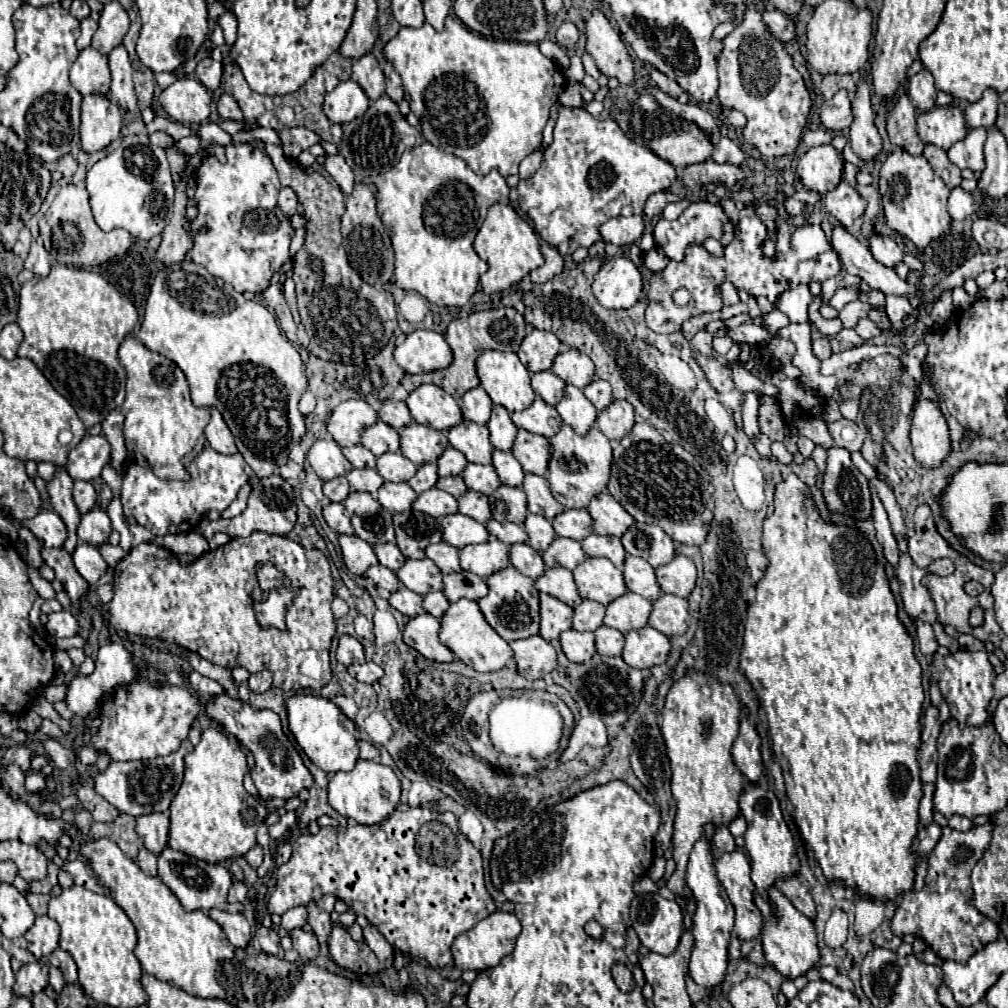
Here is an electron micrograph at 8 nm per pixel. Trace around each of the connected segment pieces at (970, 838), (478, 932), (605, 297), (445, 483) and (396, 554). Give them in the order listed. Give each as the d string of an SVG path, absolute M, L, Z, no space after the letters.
M985 823L981 827L973 827L967 833L959 833L951 827L943 827L943 835L939 839L939 843L935 845L933 853L929 855L929 871L925 877L925 887L921 891L911 891L909 895L903 897L901 905L895 911L895 917L891 921L891 929L895 935L903 937L907 933L913 933L917 937L921 937L941 959L945 961L955 961L955 963L965 963L975 951L979 951L985 943L991 943L999 937L999 929L997 923L991 921L989 917L985 917L975 905L971 905L973 901L973 887L971 887L971 871L973 865L977 865L977 861L983 857L985 849L989 849L989 841L993 837L993 823Z
M495 911L491 913L487 919L479 921L473 929L469 929L469 933L461 933L461 937L457 937L451 945L451 953L455 959L455 967L459 969L473 969L473 971L481 971L481 969L489 969L495 967L505 955L509 955L515 947L515 939L521 933L521 923L515 917L515 913L505 913L505 911Z
M625 257L603 263L593 281L593 295L607 309L631 309L643 291L639 269Z
M459 475L457 477L439 477L435 487L451 493L453 497L461 497L467 491L467 487L465 487L465 483L463 483L463 479Z
M381 543L381 545L373 545L373 551L379 559L381 565L389 567L389 569L399 569L405 563L405 557L401 555L399 547L395 543Z

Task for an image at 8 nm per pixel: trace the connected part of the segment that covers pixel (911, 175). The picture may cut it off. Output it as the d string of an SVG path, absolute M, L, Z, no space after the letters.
M895 149L887 155L879 171L879 193L883 199L887 225L899 235L907 237L917 245L917 249L925 249L931 241L939 239L951 227L951 217L947 211L949 187L941 177L933 173L933 167L925 157L913 157L903 149Z

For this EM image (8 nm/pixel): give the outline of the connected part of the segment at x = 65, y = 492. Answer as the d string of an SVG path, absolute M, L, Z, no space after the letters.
M57 467L53 479L47 481L47 493L51 497L53 509L59 513L59 517L67 525L69 537L65 541L65 549L69 553L73 553L73 549L77 545L77 533L75 531L77 531L77 525L79 525L79 511L77 511L77 507L73 503L71 489L73 489L73 479L65 471L65 467Z

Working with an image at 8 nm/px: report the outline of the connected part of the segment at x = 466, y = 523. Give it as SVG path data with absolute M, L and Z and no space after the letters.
M463 513L441 517L441 529L443 529L443 541L457 549L463 549L465 545L471 543L485 543L489 539L485 525L477 523L475 519Z

